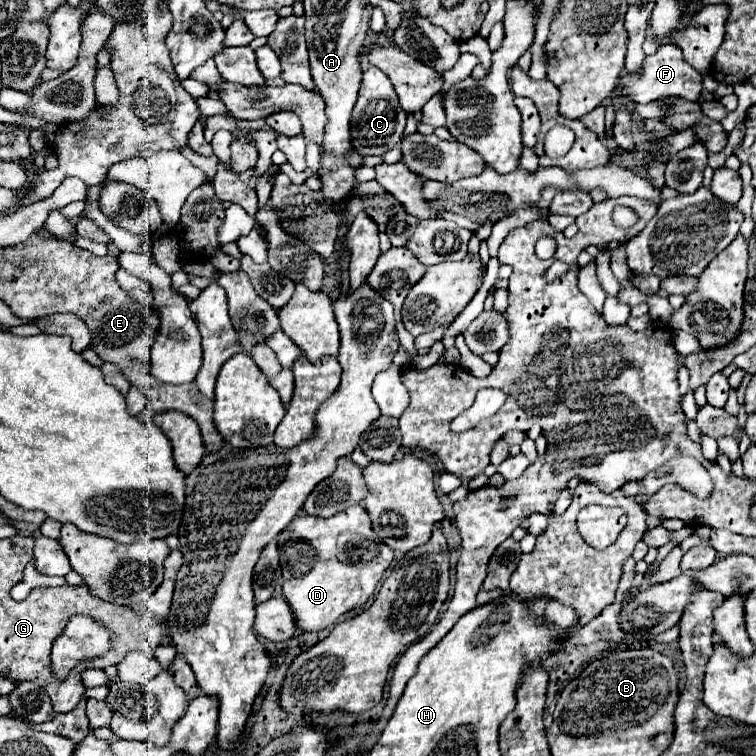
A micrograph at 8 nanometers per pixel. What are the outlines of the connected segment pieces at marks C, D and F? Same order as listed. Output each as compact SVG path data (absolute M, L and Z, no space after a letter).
M369 53L363 55L363 67L365 67L363 81L361 81L359 99L355 103L353 117L351 117L351 141L359 155L383 155L385 151L393 149L401 141L407 113L401 109L389 77L381 69L373 67L367 57Z
M353 505L327 519L301 511L281 531L277 545L283 571L281 589L303 631L325 629L335 625L343 613L363 607L395 555L373 533L363 505Z
M667 43L667 45L661 45L655 55L645 57L645 61L641 65L641 77L623 73L621 83L623 83L623 95L631 97L637 103L649 103L649 101L655 101L655 99L667 97L667 95L677 95L677 97L683 97L689 101L697 101L699 93L703 89L701 79L703 79L703 75L683 59L683 51L677 45Z

